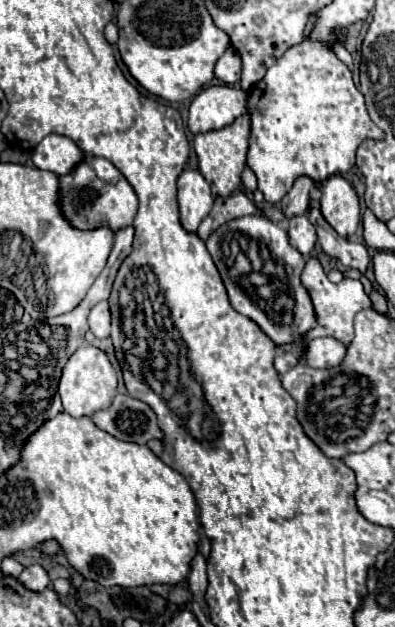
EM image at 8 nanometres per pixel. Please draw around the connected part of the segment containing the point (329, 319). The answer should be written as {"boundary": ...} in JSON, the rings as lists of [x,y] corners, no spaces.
{"boundary":[[[311,257],[305,263],[305,269],[301,273],[301,283],[307,289],[307,293],[311,297],[311,303],[313,303],[313,309],[315,309],[315,315],[317,315],[315,327],[311,331],[307,331],[305,335],[301,335],[303,341],[311,341],[315,337],[333,337],[339,343],[349,345],[351,339],[353,339],[353,317],[355,317],[355,313],[361,311],[361,309],[369,309],[371,307],[369,295],[363,291],[361,281],[343,279],[341,283],[331,283],[327,279],[327,275],[325,275],[319,259]]]}

